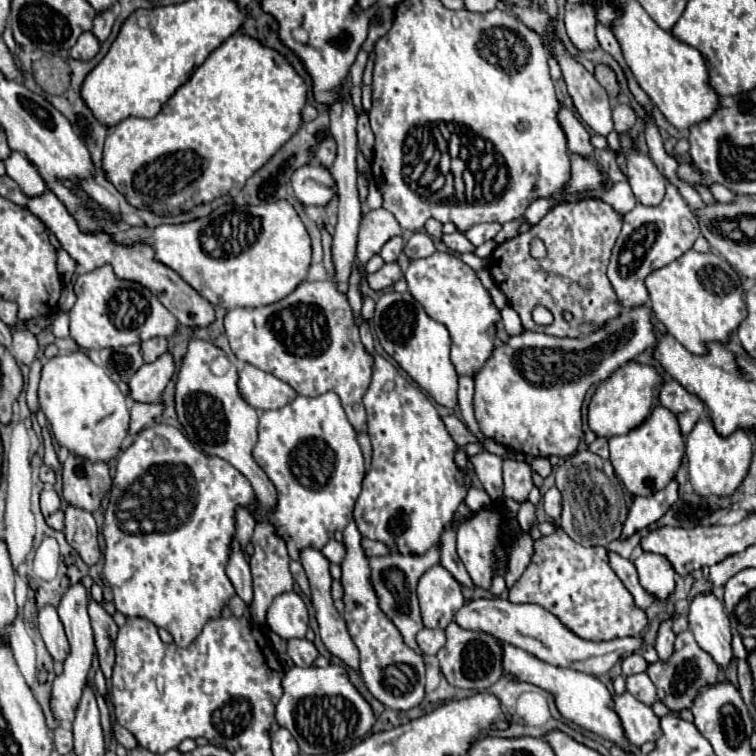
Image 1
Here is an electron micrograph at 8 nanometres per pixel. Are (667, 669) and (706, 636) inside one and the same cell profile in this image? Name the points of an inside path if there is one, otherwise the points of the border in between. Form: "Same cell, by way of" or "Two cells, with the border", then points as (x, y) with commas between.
Two cells, with the border (688, 629), (693, 633), (697, 644), (719, 666)

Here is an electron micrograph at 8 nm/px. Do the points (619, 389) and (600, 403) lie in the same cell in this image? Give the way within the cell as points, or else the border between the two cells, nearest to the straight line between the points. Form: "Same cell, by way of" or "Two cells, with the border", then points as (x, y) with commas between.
Same cell, by way of (608, 395)

